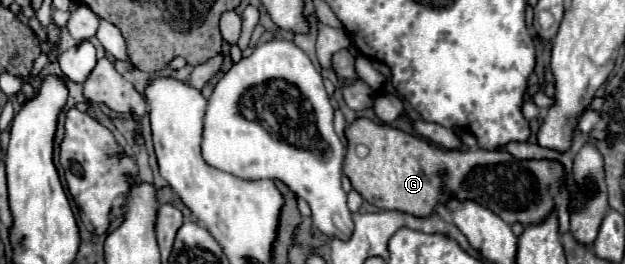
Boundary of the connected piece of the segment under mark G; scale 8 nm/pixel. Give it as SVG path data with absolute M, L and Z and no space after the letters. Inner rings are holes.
M356 118L346 126L344 134L348 146L342 172L350 178L352 188L360 192L364 200L382 210L426 216L438 204L444 204L448 196L456 196L494 210L508 224L520 222L522 226L528 226L542 222L554 210L554 196L564 180L564 170L558 162L522 162L512 154L498 150L442 150L402 130L376 124L370 118ZM358 144L368 148L366 158L356 154Z

